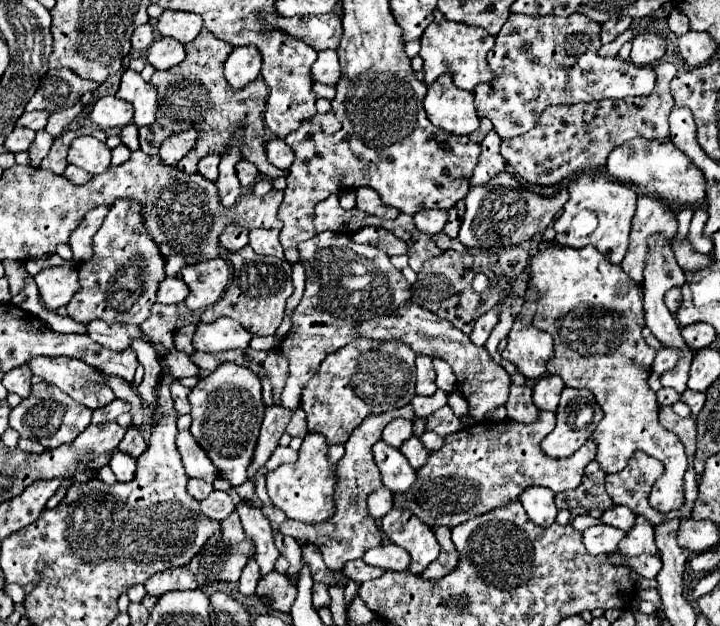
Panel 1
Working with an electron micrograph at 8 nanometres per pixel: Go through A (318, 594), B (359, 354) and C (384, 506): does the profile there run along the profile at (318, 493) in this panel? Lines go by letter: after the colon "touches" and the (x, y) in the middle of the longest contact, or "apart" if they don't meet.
A: apart
B: touches (322, 435)
C: apart

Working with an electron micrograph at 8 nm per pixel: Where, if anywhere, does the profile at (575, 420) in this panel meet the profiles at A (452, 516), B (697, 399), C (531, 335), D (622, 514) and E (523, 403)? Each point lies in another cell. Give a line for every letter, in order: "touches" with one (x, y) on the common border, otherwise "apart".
A: touches (550, 432)
B: apart
C: apart
D: apart
E: apart

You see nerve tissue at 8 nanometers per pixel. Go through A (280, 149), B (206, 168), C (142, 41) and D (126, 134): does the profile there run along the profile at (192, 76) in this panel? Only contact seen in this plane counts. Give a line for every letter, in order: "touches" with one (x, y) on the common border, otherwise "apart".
A: touches (265, 154)
B: touches (204, 156)
C: apart
D: touches (138, 138)

